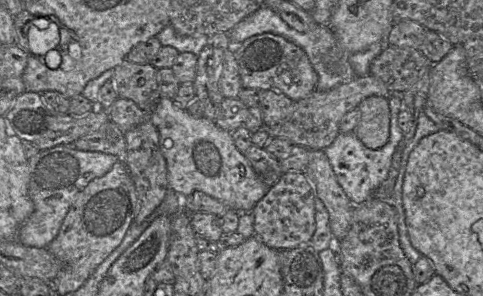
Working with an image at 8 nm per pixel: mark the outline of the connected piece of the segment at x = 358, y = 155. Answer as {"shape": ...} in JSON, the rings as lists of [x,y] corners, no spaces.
{"shape":[[[391,94],[388,102],[390,106],[390,136],[385,146],[380,149],[370,149],[358,139],[353,131],[340,133],[334,142],[324,149],[339,185],[354,205],[361,204],[372,197],[374,192],[387,179],[393,155],[404,137],[398,124],[399,113],[404,110],[402,96]]]}

